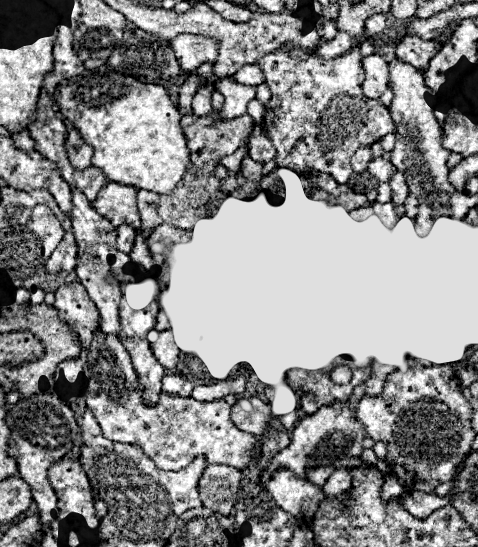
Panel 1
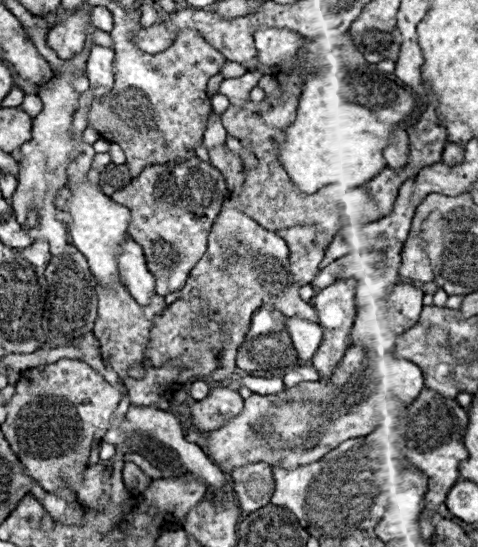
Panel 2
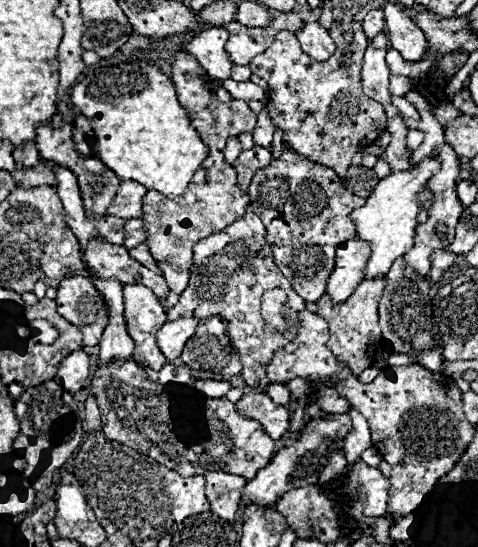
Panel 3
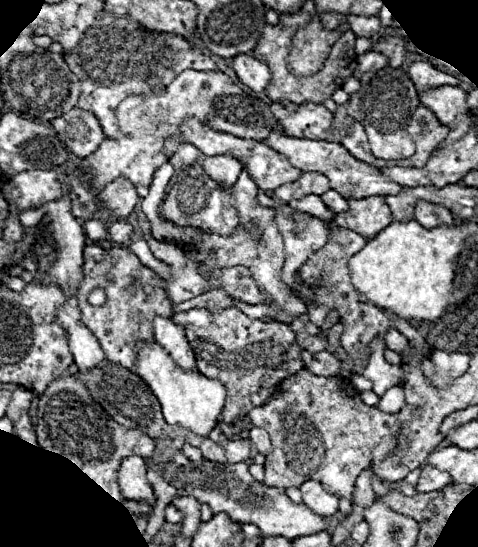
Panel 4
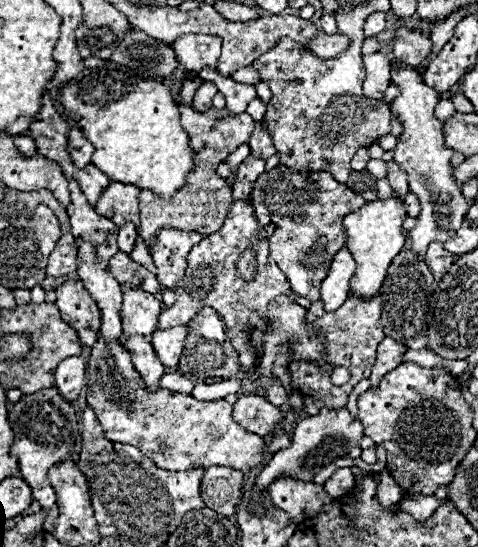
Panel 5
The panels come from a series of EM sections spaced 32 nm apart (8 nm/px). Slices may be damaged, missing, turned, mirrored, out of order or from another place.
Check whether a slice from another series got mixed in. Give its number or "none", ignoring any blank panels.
none

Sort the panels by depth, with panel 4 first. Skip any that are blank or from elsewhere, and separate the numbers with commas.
4, 1, 5, 2, 3

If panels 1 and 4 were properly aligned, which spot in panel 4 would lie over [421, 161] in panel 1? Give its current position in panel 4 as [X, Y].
[223, 487]

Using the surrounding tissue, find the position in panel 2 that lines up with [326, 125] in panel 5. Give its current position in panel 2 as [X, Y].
[150, 120]

